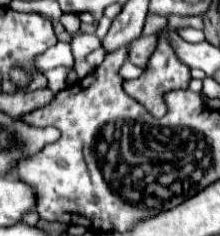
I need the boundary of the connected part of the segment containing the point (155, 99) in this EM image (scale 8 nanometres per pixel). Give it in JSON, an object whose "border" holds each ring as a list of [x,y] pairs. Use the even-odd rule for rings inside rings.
{"border":[[[169,17],[169,23],[167,27],[163,27],[159,31],[159,45],[155,49],[155,53],[151,55],[149,63],[147,63],[147,69],[143,71],[143,75],[139,79],[133,79],[133,81],[125,81],[123,87],[127,93],[131,93],[133,99],[141,101],[149,113],[153,117],[163,117],[165,115],[165,103],[163,103],[163,93],[165,91],[171,91],[171,89],[187,89],[187,83],[191,79],[190,69],[187,65],[183,65],[167,37],[167,33],[179,33],[179,29],[185,29],[185,27],[193,27],[193,29],[203,29],[203,19],[201,17]]]}

